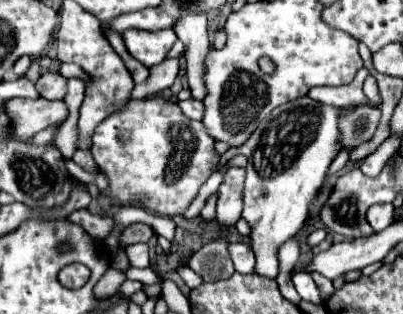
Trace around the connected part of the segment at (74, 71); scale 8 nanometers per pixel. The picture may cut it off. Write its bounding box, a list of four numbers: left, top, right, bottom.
[59,63,91,84]

